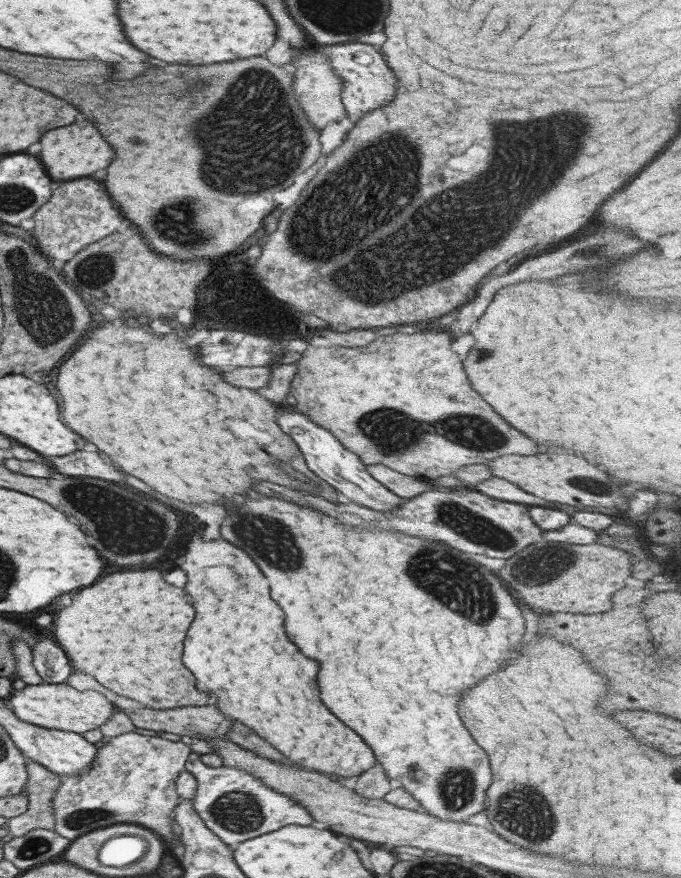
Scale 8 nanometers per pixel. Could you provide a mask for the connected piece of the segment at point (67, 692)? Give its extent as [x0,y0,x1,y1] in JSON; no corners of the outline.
[5,683,116,734]

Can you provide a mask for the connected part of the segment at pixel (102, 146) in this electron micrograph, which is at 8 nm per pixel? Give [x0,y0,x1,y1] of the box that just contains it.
[40,122,114,180]

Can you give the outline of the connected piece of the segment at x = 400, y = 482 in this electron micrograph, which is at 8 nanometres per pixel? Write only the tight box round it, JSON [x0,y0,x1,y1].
[366,465,432,499]

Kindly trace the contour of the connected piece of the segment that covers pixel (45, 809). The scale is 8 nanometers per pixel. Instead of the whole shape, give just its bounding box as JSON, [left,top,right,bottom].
[6,760,62,837]

